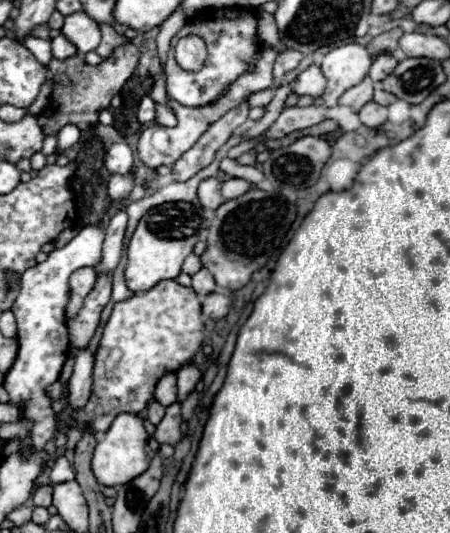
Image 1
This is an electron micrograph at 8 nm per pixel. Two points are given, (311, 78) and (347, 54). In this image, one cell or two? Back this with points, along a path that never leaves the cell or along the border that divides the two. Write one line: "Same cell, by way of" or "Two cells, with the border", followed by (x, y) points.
Two cells, with the border (318, 62), (320, 69), (322, 70), (322, 73), (324, 74), (324, 77), (327, 81), (326, 88), (324, 89), (324, 92), (322, 93), (321, 97)

